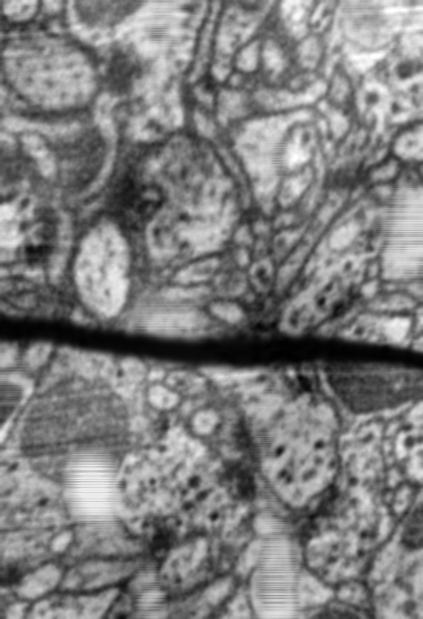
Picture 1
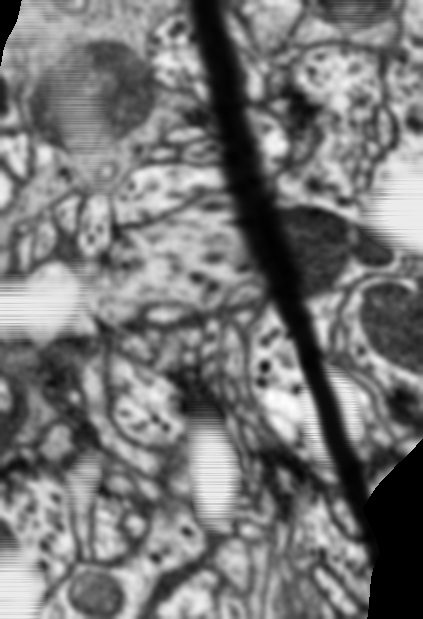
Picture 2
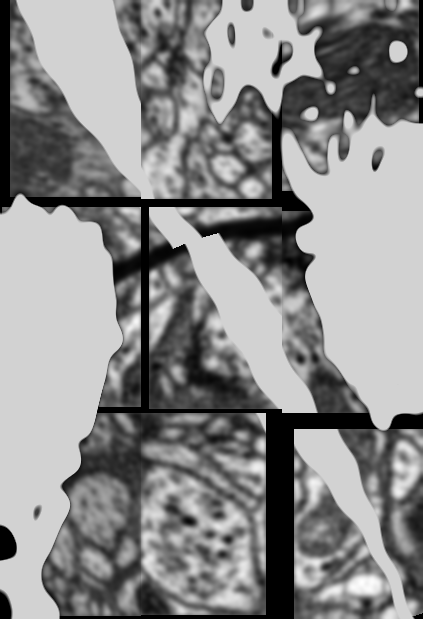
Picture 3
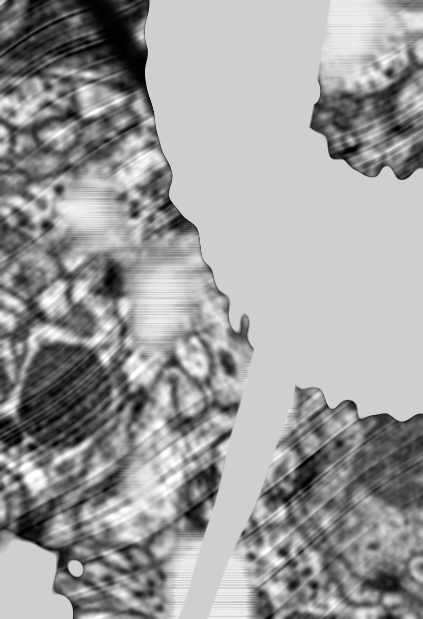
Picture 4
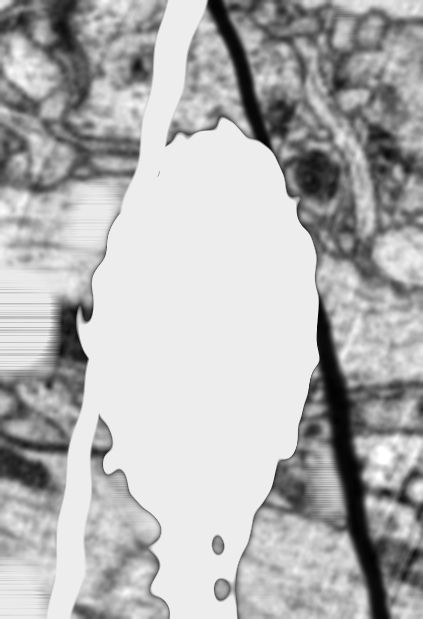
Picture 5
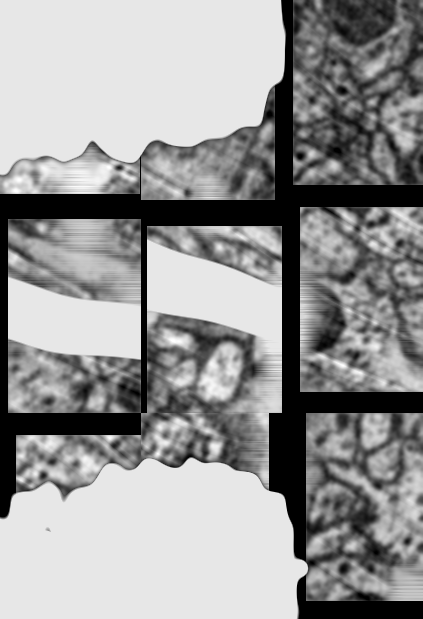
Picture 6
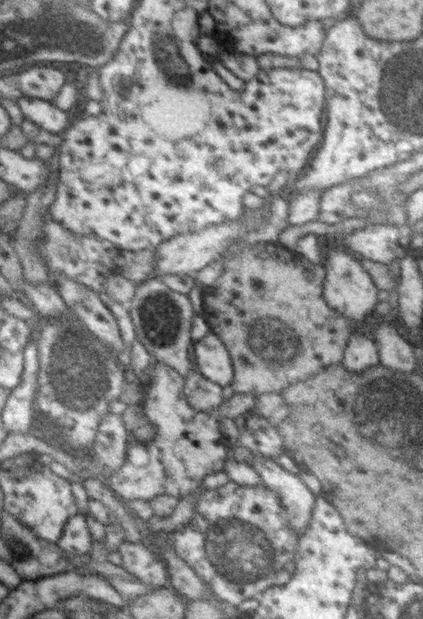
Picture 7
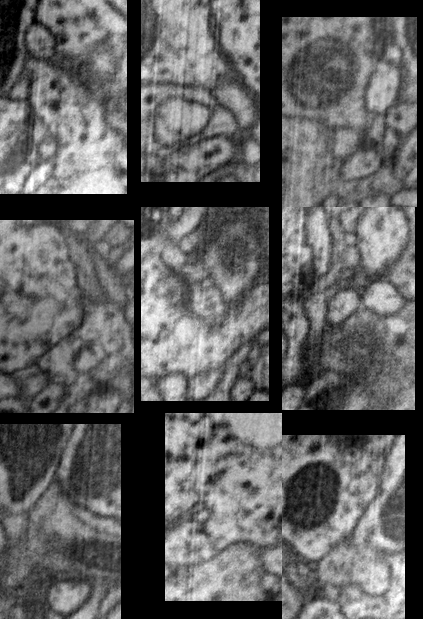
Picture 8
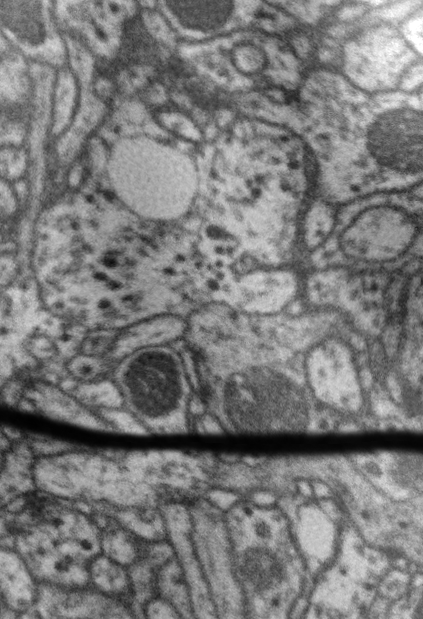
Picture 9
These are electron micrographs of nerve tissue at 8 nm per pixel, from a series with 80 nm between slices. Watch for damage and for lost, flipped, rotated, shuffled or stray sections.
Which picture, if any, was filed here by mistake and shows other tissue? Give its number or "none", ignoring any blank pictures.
5

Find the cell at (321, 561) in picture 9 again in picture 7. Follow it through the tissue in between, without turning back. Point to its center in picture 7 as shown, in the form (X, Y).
(299, 500)

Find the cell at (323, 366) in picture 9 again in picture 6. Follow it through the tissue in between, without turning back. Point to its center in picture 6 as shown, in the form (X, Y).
(217, 384)

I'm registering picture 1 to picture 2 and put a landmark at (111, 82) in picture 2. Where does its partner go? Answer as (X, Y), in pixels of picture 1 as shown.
(88, 445)

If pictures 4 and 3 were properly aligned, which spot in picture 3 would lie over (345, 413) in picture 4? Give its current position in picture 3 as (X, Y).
(109, 174)

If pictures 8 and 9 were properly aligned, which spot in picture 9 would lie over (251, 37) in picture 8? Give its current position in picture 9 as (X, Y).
(271, 188)

